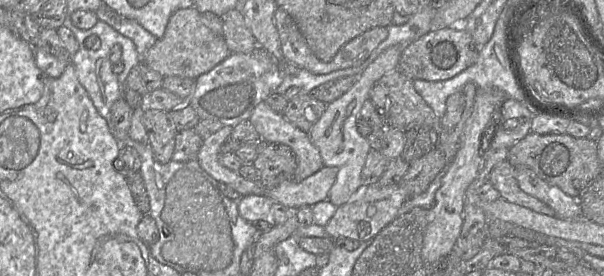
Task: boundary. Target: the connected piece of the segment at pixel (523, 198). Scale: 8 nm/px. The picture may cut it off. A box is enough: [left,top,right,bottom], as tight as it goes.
[489,160,556,216]

